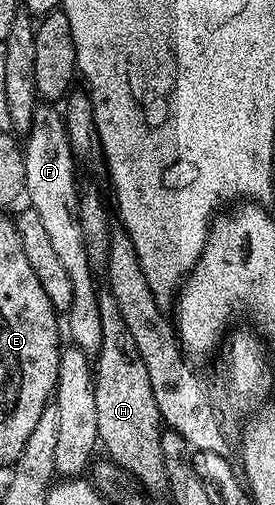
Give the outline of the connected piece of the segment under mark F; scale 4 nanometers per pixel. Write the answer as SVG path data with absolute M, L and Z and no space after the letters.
M37 105L34 109L34 117L30 129L26 132L22 139L22 150L24 153L24 191L26 192L27 206L34 209L34 213L38 213L39 219L42 221L43 228L46 229L46 238L50 241L50 245L54 249L58 262L66 269L67 276L70 277L70 285L72 286L72 304L66 313L68 319L68 327L66 323L66 331L72 334L71 342L75 346L81 347L88 356L95 356L102 345L102 317L98 317L98 301L100 295L96 291L96 283L92 280L94 268L86 253L86 245L82 237L82 229L80 228L80 193L81 188L76 187L75 165L78 165L76 157L72 154L72 146L68 141L68 134L64 125L63 114L59 110L56 111L52 105Z

